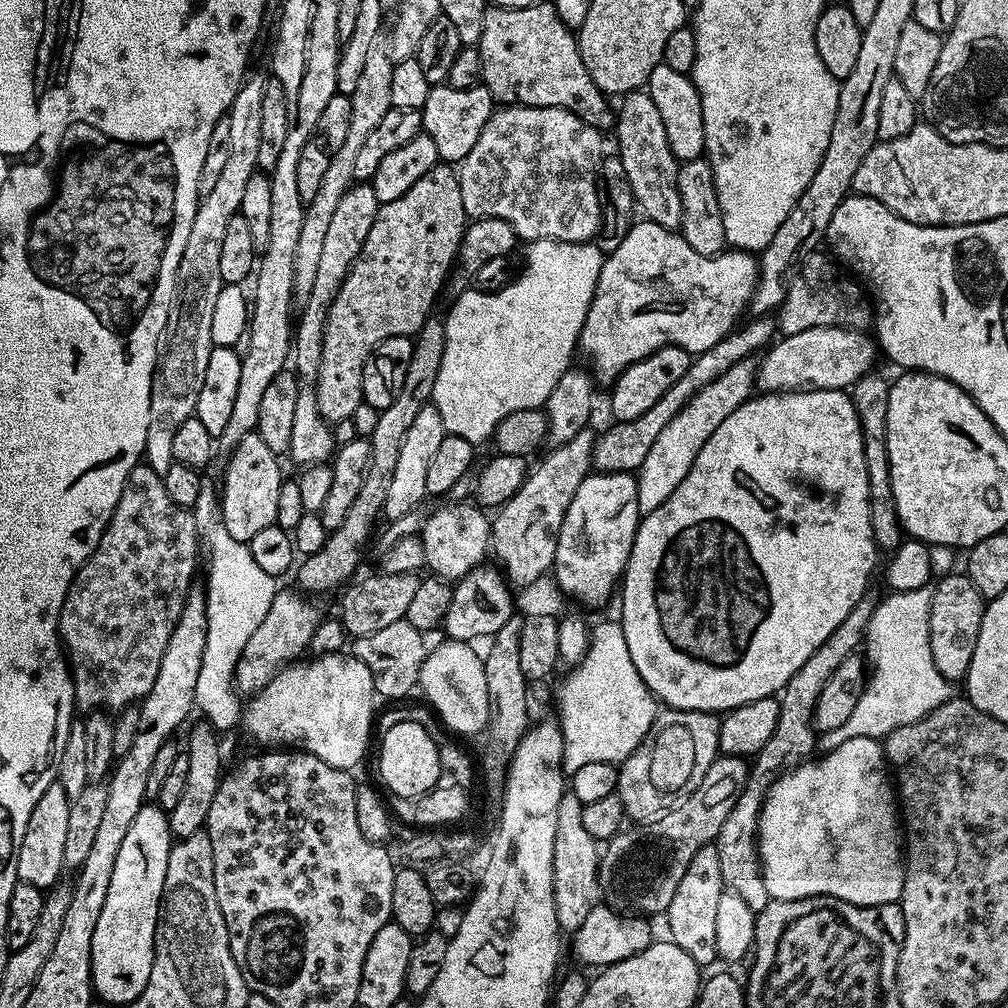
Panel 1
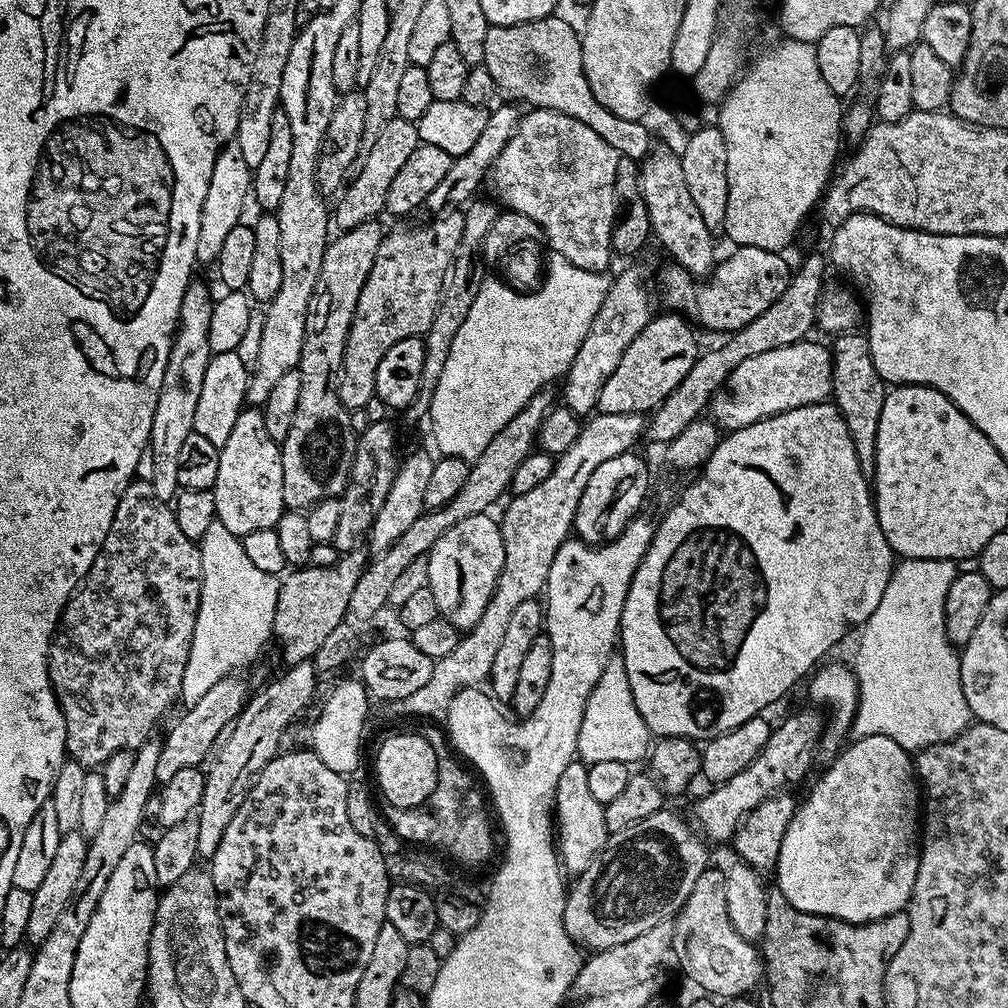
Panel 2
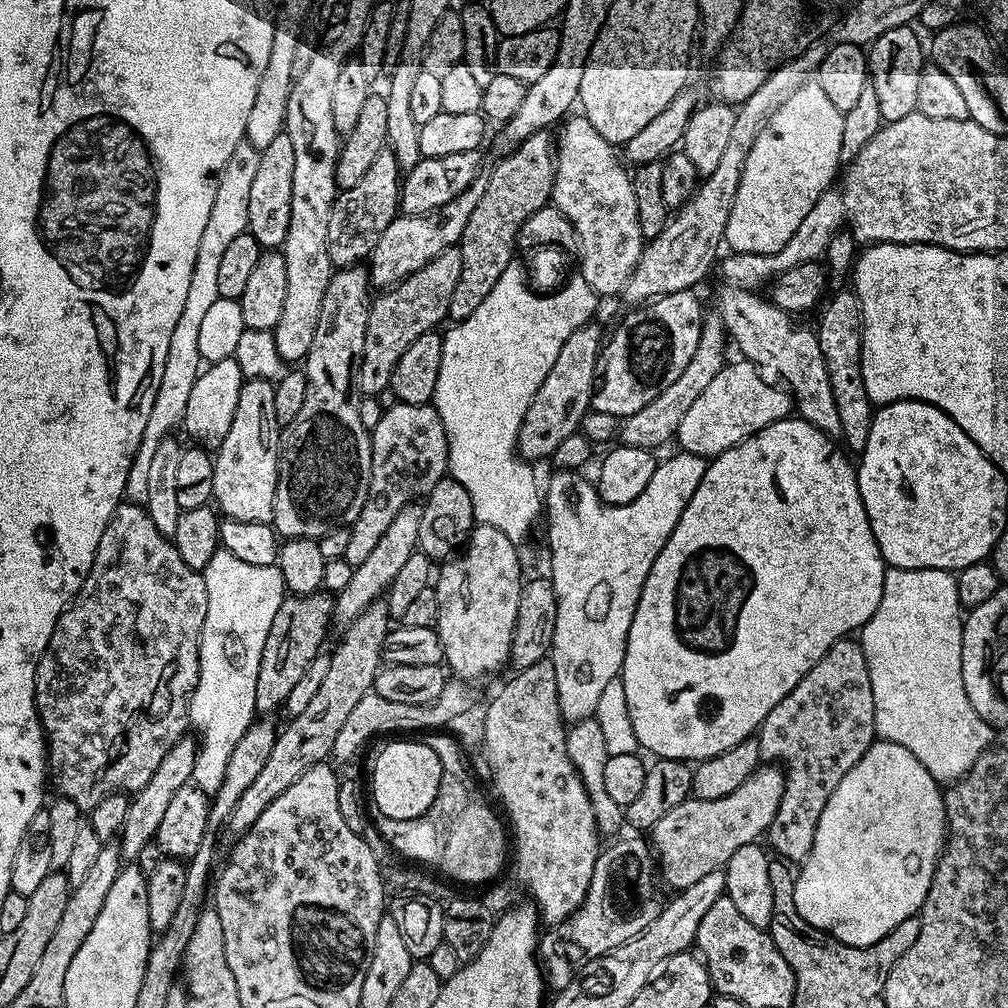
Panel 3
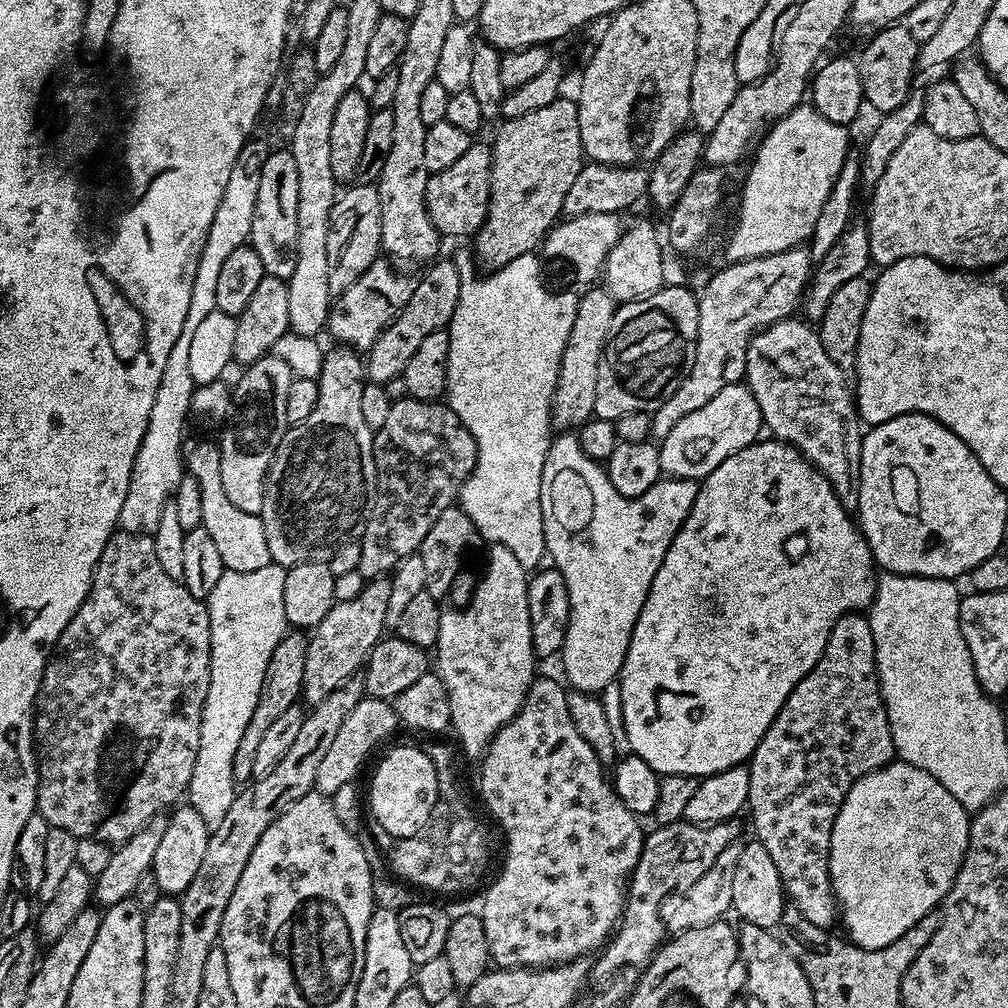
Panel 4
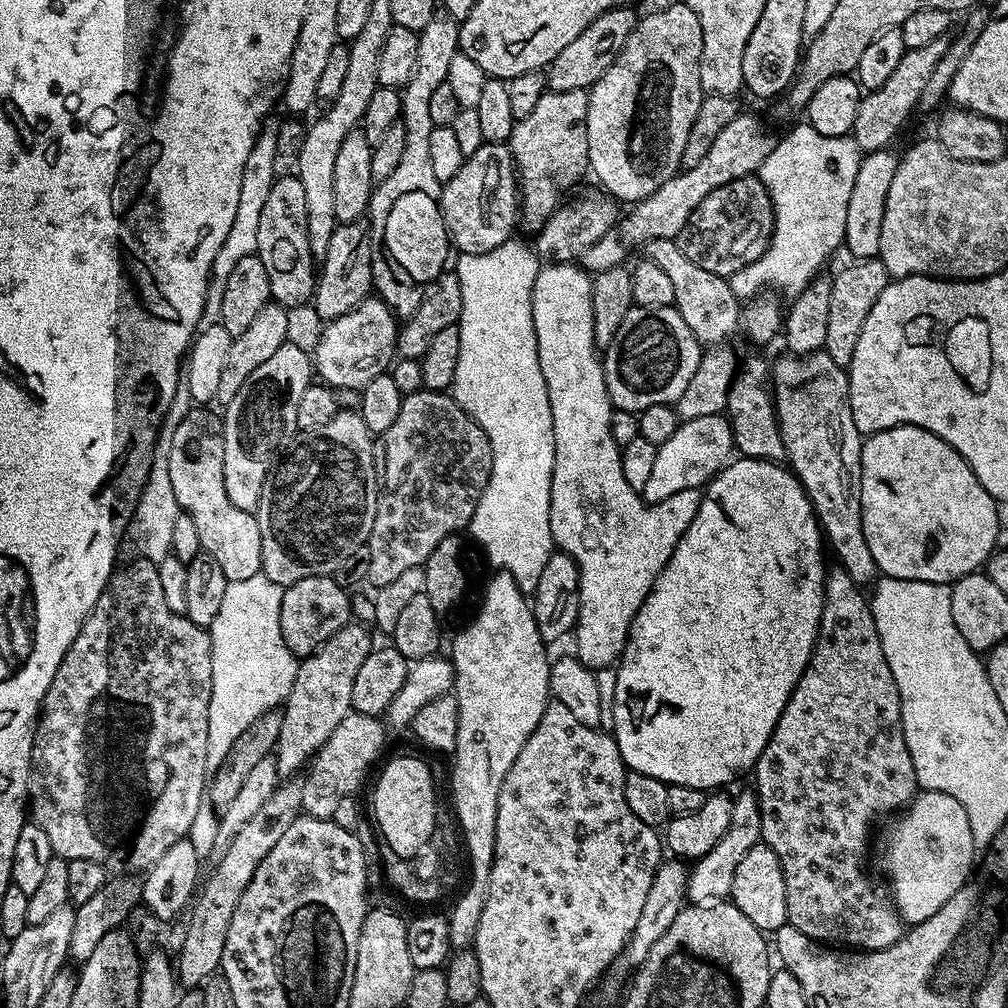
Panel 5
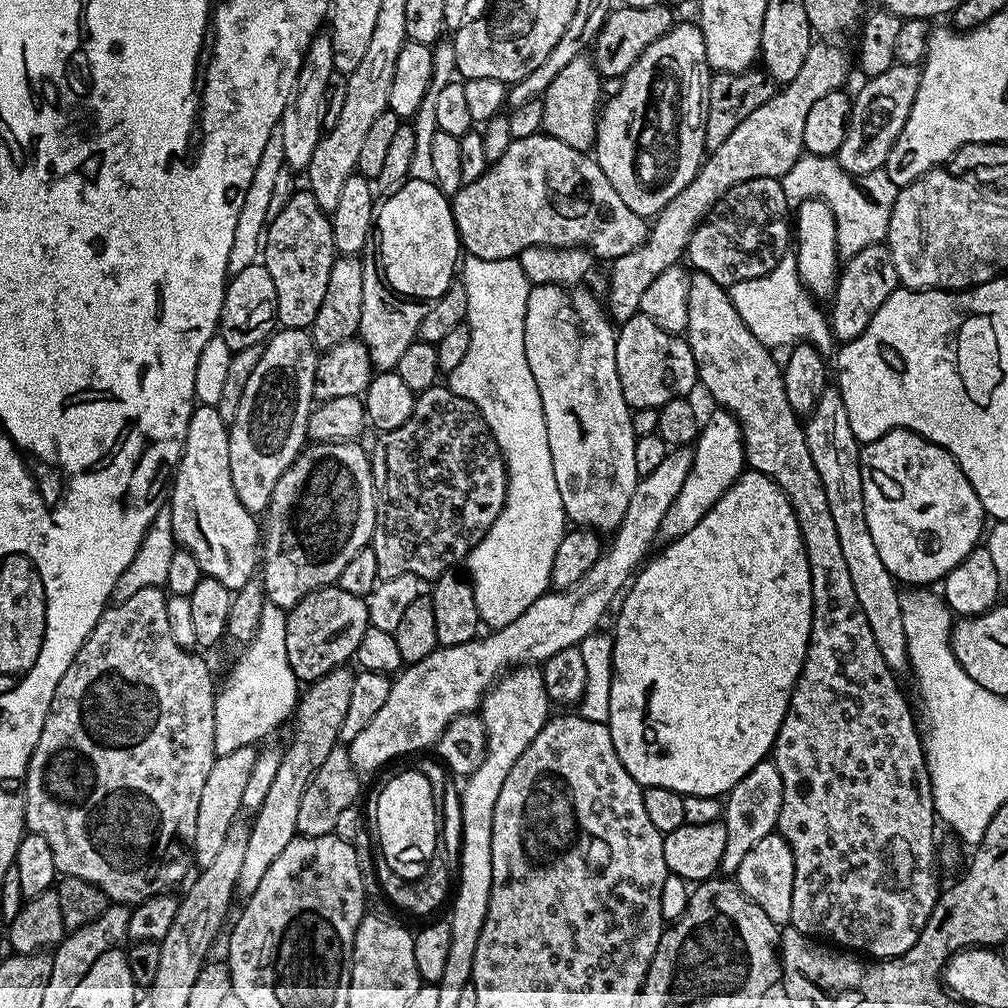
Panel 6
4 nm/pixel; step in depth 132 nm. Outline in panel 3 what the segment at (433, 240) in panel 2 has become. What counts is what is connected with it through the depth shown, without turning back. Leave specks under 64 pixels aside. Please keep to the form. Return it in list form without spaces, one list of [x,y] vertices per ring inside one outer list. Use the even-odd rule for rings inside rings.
[[[459,247],[448,248],[438,258],[426,262],[420,270],[410,274],[401,284],[393,288],[381,291],[380,296],[371,301],[368,306],[368,321],[366,322],[366,342],[364,343],[364,356],[356,367],[355,387],[365,396],[377,396],[381,390],[389,387],[392,382],[394,366],[398,364],[398,358],[421,334],[439,329],[440,323],[445,323],[448,307],[450,306],[450,294],[454,294],[454,286],[458,286],[458,274],[462,274],[462,254]]]

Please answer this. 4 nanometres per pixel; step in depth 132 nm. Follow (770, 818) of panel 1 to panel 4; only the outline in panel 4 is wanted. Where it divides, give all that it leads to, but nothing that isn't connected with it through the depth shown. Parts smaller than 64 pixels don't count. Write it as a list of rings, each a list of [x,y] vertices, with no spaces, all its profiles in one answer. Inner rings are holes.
[[[896,758],[885,768],[879,768],[858,778],[858,782],[854,782],[854,786],[850,786],[850,794],[846,794],[846,798],[838,810],[838,818],[834,818],[834,830],[830,834],[830,878],[838,901],[838,912],[842,917],[842,924],[844,920],[844,928],[848,931],[847,939],[860,948],[878,950],[882,946],[890,946],[890,942],[894,942],[894,938],[902,938],[902,934],[906,934],[906,930],[910,930],[910,926],[914,926],[914,922],[918,922],[918,918],[933,911],[943,901],[944,895],[950,890],[950,886],[962,866],[964,852],[968,849],[969,823],[968,809],[964,808],[962,802],[958,802],[958,798],[954,798],[954,794],[950,794],[950,790],[946,790],[946,786],[942,786],[942,782],[938,782],[938,778],[934,778],[934,774],[930,774],[925,768],[910,766]]]

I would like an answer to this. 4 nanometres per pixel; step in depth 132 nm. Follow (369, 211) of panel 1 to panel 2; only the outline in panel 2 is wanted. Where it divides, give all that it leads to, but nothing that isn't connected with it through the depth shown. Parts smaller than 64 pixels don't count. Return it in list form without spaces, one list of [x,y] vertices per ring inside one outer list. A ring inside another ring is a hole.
[[[379,219],[367,220],[362,222],[362,226],[343,229],[337,240],[336,237],[329,239],[328,248],[324,251],[322,270],[306,314],[306,334],[298,365],[302,378],[298,410],[294,410],[294,426],[290,434],[286,434],[280,444],[282,498],[284,507],[288,510],[307,510],[331,496],[339,498],[344,495],[344,488],[348,485],[358,434],[352,428],[352,413],[345,408],[340,397],[340,371],[344,361],[346,338],[350,334],[354,310],[358,306],[358,296],[362,294],[362,286],[366,286],[366,278],[370,278],[370,266],[374,266],[374,258],[378,258],[378,246],[382,246],[386,235],[386,228],[380,223]]]

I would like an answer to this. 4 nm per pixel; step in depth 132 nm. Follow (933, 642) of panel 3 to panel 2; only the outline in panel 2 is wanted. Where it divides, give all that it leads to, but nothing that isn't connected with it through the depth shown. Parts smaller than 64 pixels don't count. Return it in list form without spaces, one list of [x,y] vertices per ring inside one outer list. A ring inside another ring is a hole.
[[[938,558],[901,559],[900,565],[891,569],[888,585],[882,589],[880,601],[867,613],[860,632],[860,649],[856,652],[854,671],[860,687],[860,701],[852,723],[851,735],[885,736],[894,738],[915,754],[921,748],[929,748],[947,740],[953,740],[973,723],[974,717],[962,694],[960,681],[960,652],[948,641],[946,634],[946,590],[954,582],[958,571],[957,561]]]

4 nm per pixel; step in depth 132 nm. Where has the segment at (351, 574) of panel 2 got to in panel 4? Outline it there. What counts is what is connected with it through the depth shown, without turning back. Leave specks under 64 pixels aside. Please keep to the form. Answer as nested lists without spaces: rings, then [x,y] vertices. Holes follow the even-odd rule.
[[[300,630],[285,631],[278,642],[274,654],[270,654],[270,666],[266,666],[266,678],[262,682],[262,690],[258,698],[258,706],[254,706],[254,718],[250,718],[250,726],[246,726],[242,734],[242,742],[238,742],[238,750],[234,750],[234,781],[248,782],[253,779],[254,757],[264,733],[284,711],[290,710],[301,699],[302,670],[306,670],[306,650],[308,636]]]

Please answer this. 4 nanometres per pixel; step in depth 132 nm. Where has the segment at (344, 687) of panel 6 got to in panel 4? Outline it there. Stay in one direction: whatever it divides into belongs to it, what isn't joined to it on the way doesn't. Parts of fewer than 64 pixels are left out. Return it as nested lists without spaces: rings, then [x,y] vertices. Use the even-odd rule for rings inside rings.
[[[388,578],[367,581],[356,598],[351,598],[350,601],[336,601],[330,614],[326,614],[326,618],[322,618],[322,622],[318,622],[318,626],[311,629],[306,650],[306,670],[302,670],[302,686],[300,687],[305,705],[320,704],[322,698],[334,694],[338,686],[353,679],[363,669],[372,648],[386,632],[386,606],[390,602],[391,585],[392,581]]]

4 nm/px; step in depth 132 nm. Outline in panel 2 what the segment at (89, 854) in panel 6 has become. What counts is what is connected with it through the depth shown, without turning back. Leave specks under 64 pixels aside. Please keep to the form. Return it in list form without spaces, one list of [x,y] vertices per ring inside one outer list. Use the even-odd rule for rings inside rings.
[[[133,479],[126,486],[122,498],[118,502],[118,510],[114,510],[114,522],[110,522],[110,534],[102,542],[94,562],[87,574],[80,579],[80,584],[72,592],[72,596],[66,602],[64,612],[60,616],[60,623],[56,625],[56,634],[52,637],[52,644],[48,647],[48,677],[52,688],[56,691],[56,701],[66,722],[66,746],[65,753],[71,759],[83,764],[85,769],[99,769],[114,754],[123,748],[138,749],[147,740],[153,739],[156,727],[160,719],[172,708],[172,703],[180,700],[182,690],[182,674],[186,670],[186,662],[190,658],[190,646],[194,638],[194,626],[198,618],[198,606],[202,594],[202,558],[200,546],[197,541],[186,538],[182,529],[178,527],[178,518],[174,518],[172,505],[167,500],[158,498],[154,494],[154,486],[150,480]]]

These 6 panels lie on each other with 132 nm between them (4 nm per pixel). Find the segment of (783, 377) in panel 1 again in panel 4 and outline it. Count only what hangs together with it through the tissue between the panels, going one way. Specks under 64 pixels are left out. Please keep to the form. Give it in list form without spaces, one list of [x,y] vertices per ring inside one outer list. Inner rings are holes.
[[[741,382],[726,386],[726,390],[720,391],[716,397],[710,398],[710,402],[706,402],[706,406],[686,414],[686,418],[682,418],[682,422],[678,422],[678,426],[674,426],[674,430],[670,430],[670,434],[666,434],[666,438],[659,441],[661,473],[673,480],[699,482],[711,474],[715,468],[722,466],[722,462],[726,462],[726,458],[730,458],[730,454],[738,454],[738,450],[756,443],[763,428],[762,410],[758,410],[758,402],[748,389],[747,383]]]

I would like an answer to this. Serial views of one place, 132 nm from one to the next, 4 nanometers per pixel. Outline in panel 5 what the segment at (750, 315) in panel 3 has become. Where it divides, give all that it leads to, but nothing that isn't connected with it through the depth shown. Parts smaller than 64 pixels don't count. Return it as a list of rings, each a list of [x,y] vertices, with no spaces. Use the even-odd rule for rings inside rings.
[[[821,350],[806,357],[784,354],[777,364],[771,365],[770,379],[776,401],[776,421],[782,434],[787,463],[810,498],[823,535],[830,548],[832,543],[832,548],[840,559],[837,560],[839,567],[846,574],[850,574],[855,584],[871,585],[877,579],[878,569],[874,554],[870,554],[870,546],[866,546],[866,534],[862,530],[862,433],[858,426],[854,426],[854,414],[848,393],[848,373],[833,362],[828,352]]]

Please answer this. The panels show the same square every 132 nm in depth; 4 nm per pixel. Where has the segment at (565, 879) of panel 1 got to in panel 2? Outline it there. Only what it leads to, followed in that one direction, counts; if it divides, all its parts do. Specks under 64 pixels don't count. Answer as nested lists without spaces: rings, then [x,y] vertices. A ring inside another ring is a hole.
[[[577,758],[566,766],[558,778],[554,818],[558,823],[558,855],[563,871],[575,878],[596,861],[596,856],[608,843],[610,833],[606,826],[605,805],[599,804],[590,794],[588,765]]]

